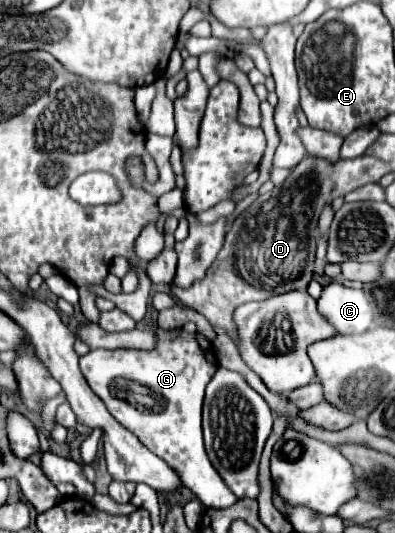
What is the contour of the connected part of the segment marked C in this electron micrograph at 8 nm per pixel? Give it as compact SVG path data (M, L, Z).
M335 281L323 287L317 309L325 319L329 319L339 335L359 335L377 327L371 301L365 297L365 293Z

